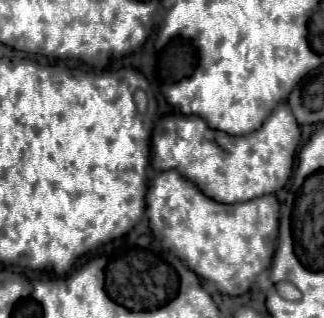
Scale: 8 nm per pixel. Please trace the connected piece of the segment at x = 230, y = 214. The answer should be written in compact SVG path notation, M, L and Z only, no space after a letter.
M164 171L152 181L146 193L146 217L148 217L152 233L156 237L162 237L162 247L170 251L174 257L178 257L200 279L218 285L218 291L222 295L246 293L252 281L264 269L268 269L274 249L276 249L274 231L278 231L278 201L274 195L264 195L246 203L222 205L202 195L194 183L190 183L176 171Z

